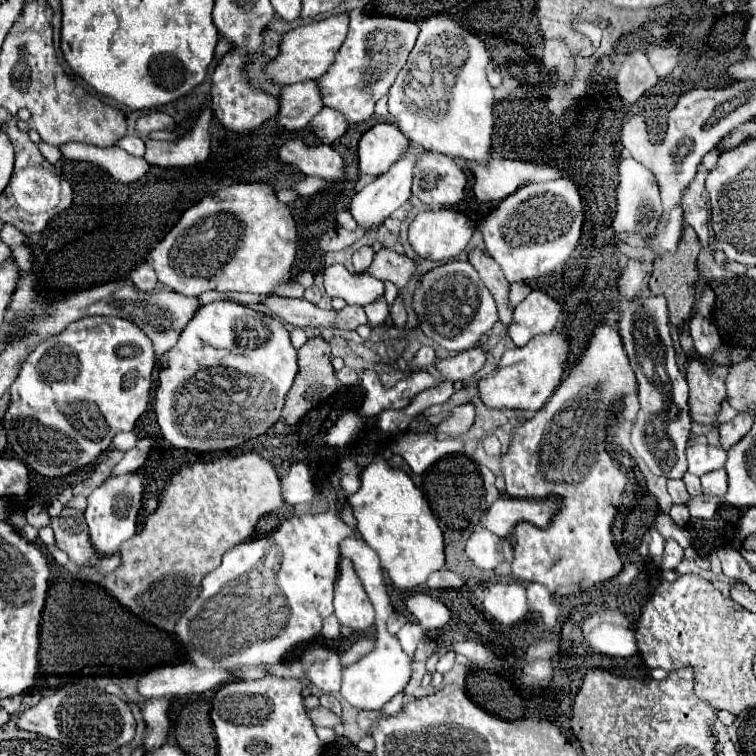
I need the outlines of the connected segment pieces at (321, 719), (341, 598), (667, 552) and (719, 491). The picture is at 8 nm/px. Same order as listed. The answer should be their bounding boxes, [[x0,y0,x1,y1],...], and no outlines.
[[308,706,342,728],[334,556,374,630],[660,540,682,570],[700,470,726,496]]

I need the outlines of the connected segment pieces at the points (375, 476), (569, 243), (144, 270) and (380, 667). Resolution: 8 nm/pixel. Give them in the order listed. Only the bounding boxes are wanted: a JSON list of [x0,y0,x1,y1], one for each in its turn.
[[348,456,444,588],[477,178,584,284],[132,262,158,290],[342,628,412,710]]

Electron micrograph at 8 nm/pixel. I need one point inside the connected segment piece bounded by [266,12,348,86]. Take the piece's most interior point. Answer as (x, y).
(306, 53)

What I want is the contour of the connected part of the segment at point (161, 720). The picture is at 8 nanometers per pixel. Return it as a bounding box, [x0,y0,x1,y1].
[142,698,170,750]

